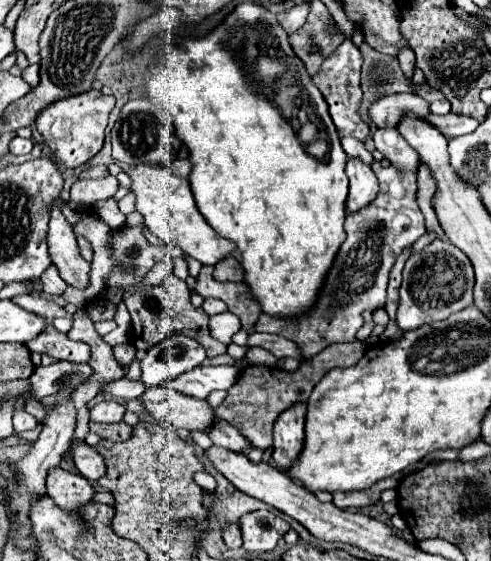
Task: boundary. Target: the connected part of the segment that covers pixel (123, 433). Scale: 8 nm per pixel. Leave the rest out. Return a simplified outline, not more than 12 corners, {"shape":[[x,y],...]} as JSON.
{"shape":[[125,421],[103,425],[89,423],[101,439],[125,441],[131,427]]}

